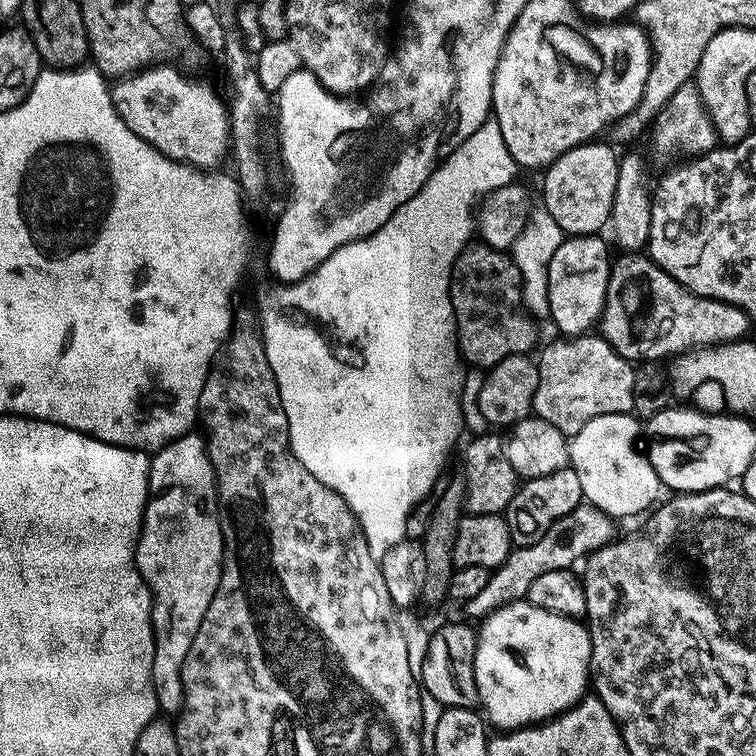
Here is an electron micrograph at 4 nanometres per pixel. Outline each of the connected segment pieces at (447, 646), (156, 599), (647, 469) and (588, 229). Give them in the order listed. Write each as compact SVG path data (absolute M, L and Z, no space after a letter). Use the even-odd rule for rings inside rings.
M444 624L428 637L426 658L418 665L418 679L423 691L444 708L476 708L480 702L474 678L474 654L477 629L468 624Z
M200 434L179 436L165 448L160 449L151 457L148 465L148 504L144 507L144 520L140 524L140 537L136 543L136 569L148 587L152 589L152 629L154 630L154 666L152 667L152 685L156 695L159 711L179 713L184 707L184 691L182 690L182 662L186 662L186 654L194 642L194 634L198 634L198 626L202 626L202 618L206 618L206 610L210 610L210 602L214 602L214 594L218 590L218 582L222 574L224 561L224 539L220 525L220 511L216 505L216 475L208 457L208 446L205 437Z
M631 413L604 414L586 422L582 430L568 442L569 467L573 468L578 482L581 483L584 500L616 520L640 514L646 509L649 511L659 501L658 496L660 492L662 493L657 472L650 465L647 455L636 446L641 434L641 423Z
M589 142L571 148L547 165L544 176L543 211L558 222L558 226L568 236L591 236L610 218L614 206L614 190L618 186L618 166L620 156L611 143Z

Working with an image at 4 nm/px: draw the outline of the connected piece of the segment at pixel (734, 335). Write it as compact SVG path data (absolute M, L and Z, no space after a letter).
M623 253L620 256L612 264L607 284L607 302L598 321L598 332L624 360L637 362L636 360L652 360L664 356L670 358L693 347L731 343L749 335L749 313L743 312L737 304L715 300L712 296L695 296L647 255Z

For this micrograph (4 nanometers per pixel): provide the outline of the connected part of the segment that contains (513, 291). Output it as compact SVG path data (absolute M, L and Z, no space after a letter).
M472 242L458 254L452 267L452 281L448 289L452 309L456 315L456 341L460 347L461 357L469 365L477 364L481 370L489 370L510 355L528 354L532 352L532 347L533 349L537 347L537 321L522 311L520 285L520 271L507 251L494 249L483 242Z

